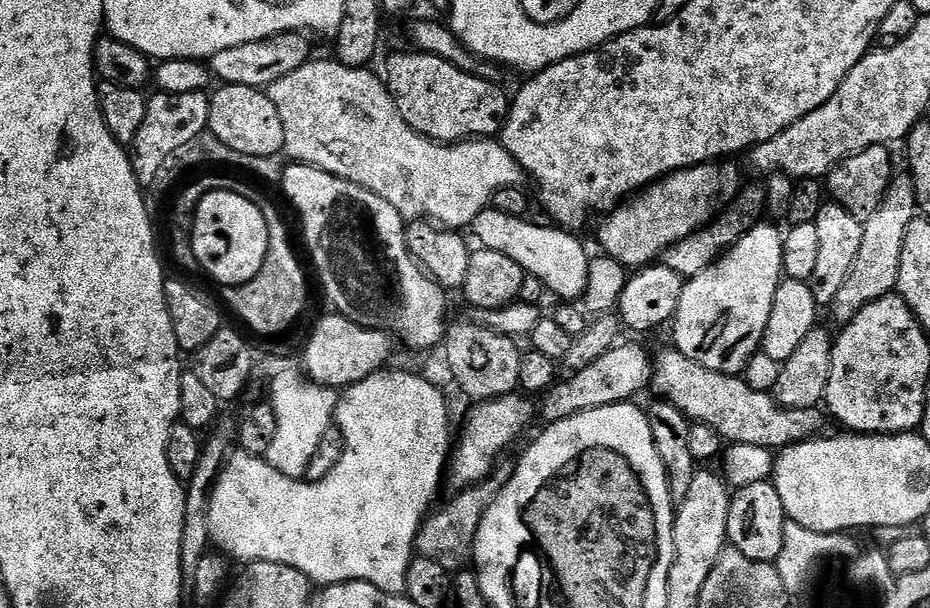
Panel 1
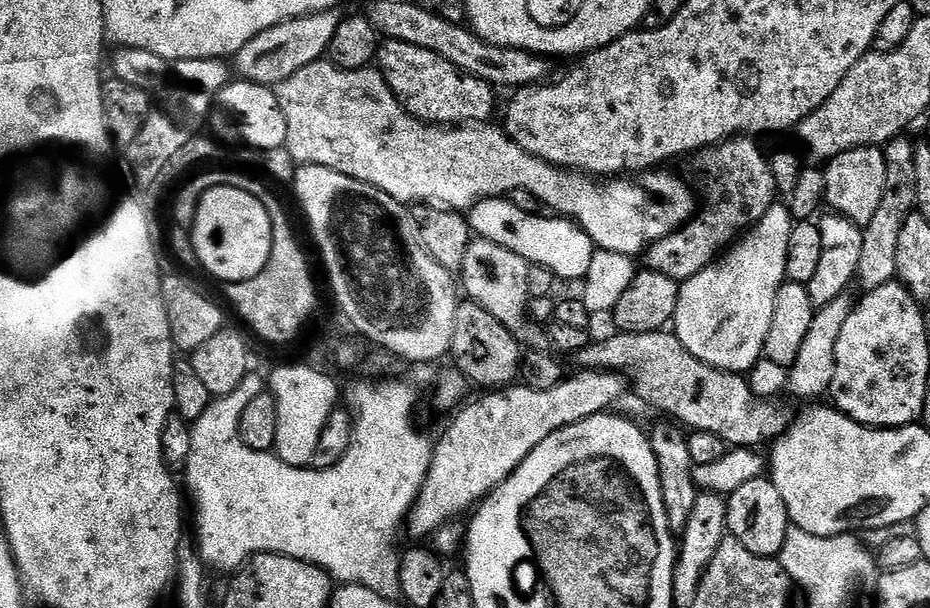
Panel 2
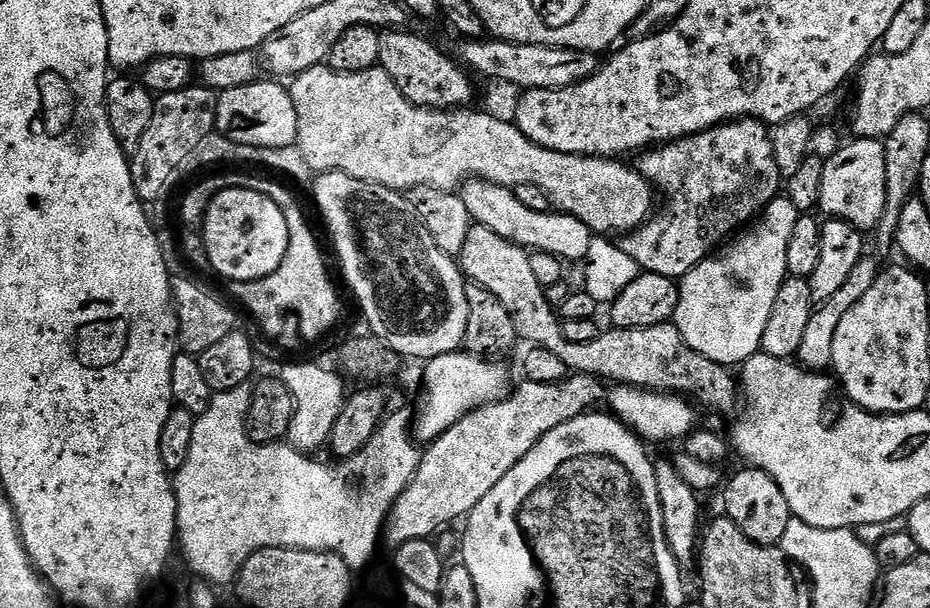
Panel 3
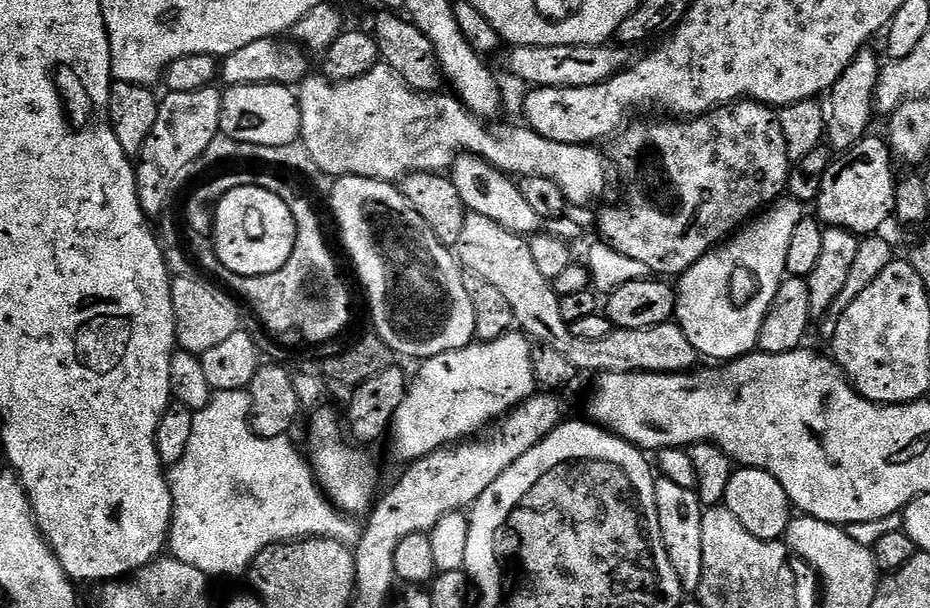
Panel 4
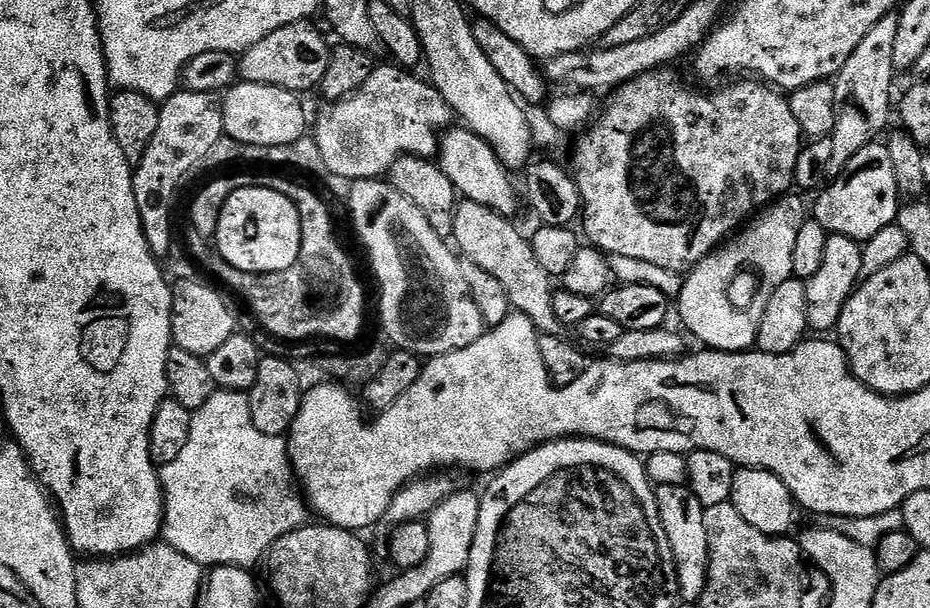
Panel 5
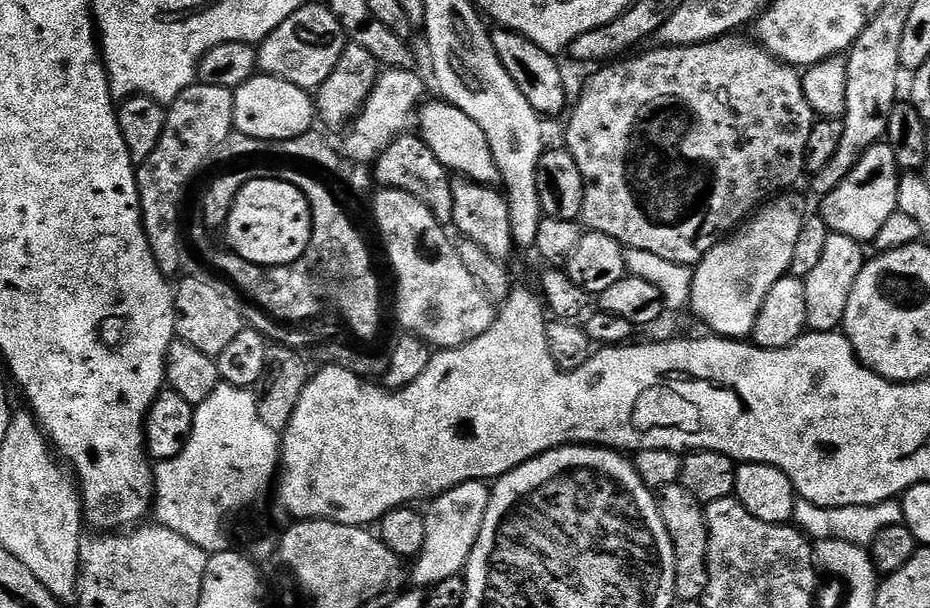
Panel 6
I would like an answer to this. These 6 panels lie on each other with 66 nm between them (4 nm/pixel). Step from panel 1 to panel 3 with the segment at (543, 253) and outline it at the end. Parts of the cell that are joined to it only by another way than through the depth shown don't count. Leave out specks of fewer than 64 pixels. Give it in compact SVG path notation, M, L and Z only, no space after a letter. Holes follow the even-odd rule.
M471 179L463 185L462 195L466 210L470 210L473 225L490 230L498 234L498 238L506 238L506 242L514 242L519 248L554 254L565 262L583 261L590 250L594 233L581 220L565 216L556 210L529 210L527 206L522 206L522 202L518 202L513 189L503 188L500 184L490 184L485 180Z

